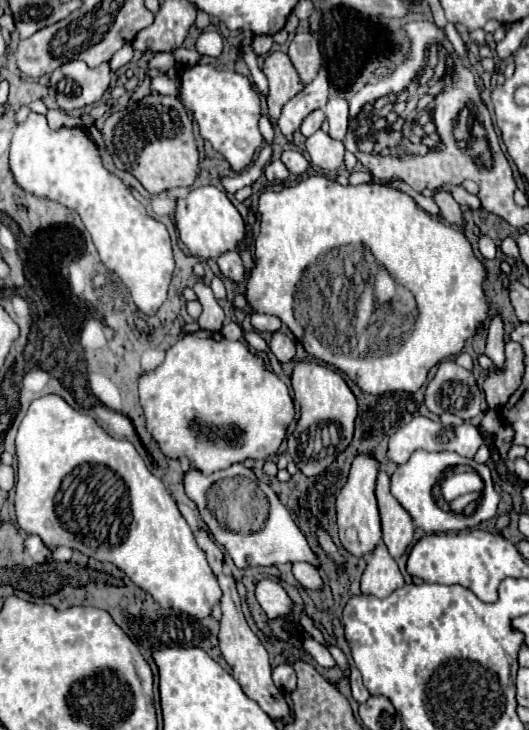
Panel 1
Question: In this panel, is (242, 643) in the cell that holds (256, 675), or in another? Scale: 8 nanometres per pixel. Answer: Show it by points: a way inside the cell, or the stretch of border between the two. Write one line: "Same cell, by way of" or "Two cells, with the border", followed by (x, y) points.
Same cell, by way of (258, 671), (248, 660)

